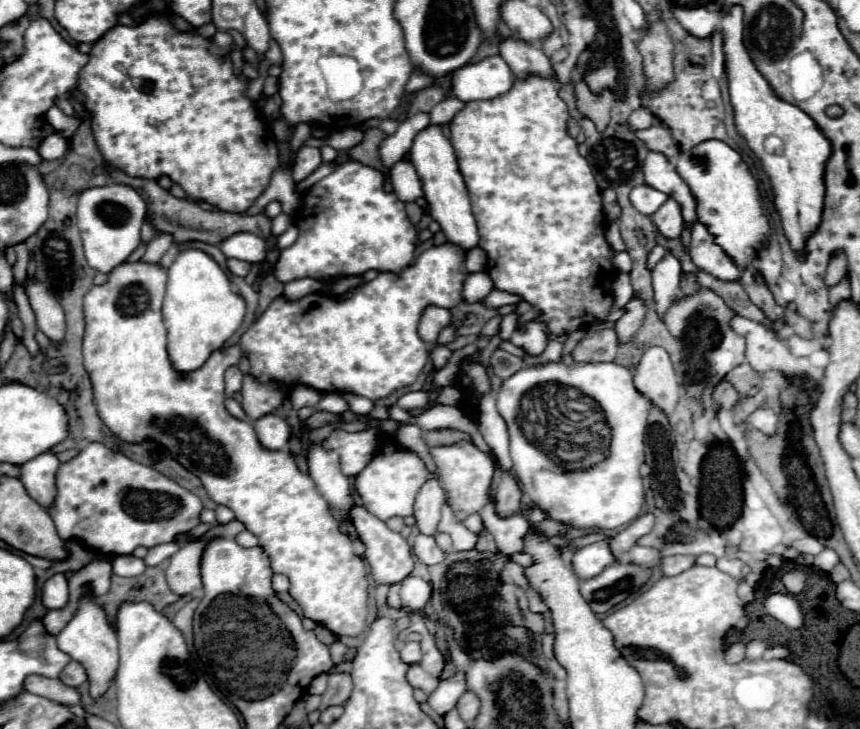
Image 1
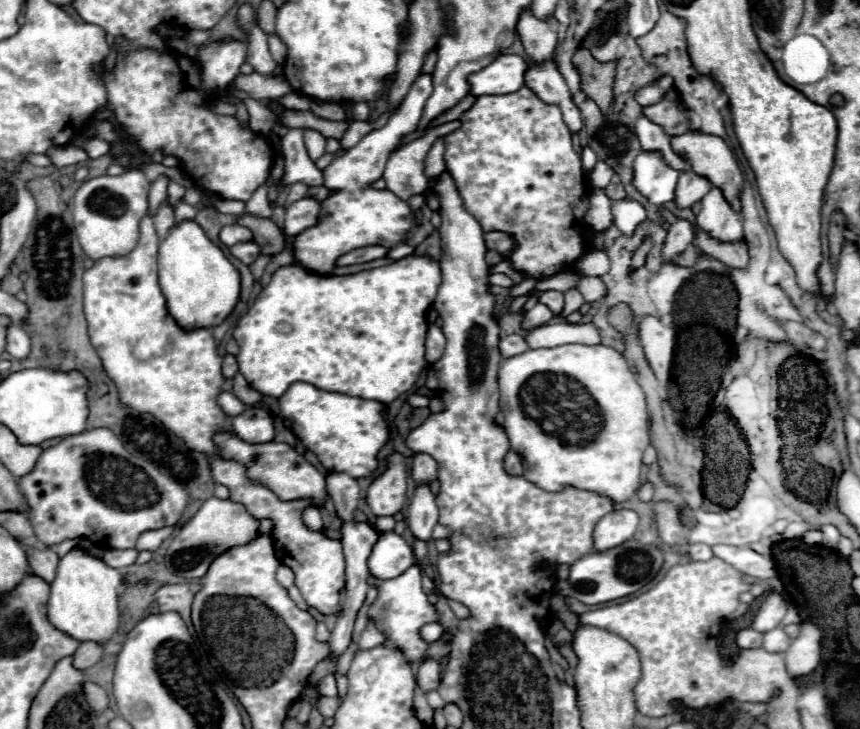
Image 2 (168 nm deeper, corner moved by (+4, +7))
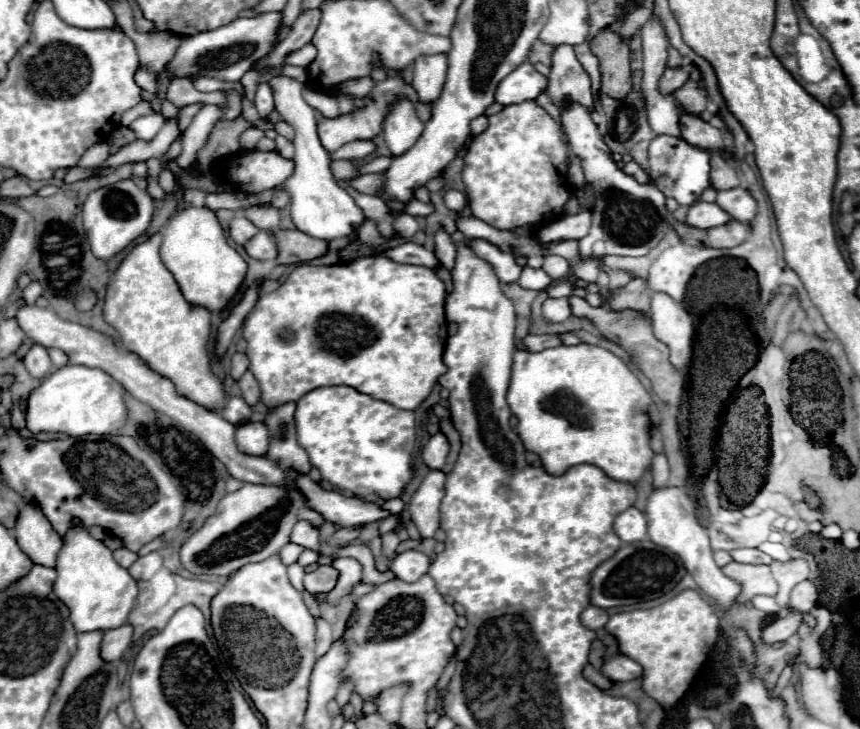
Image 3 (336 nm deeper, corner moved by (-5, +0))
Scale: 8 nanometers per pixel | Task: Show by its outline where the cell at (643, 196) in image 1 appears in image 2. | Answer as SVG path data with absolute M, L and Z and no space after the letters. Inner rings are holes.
M642 150L634 160L634 186L656 206L674 200L678 176L680 170L674 170L656 150Z

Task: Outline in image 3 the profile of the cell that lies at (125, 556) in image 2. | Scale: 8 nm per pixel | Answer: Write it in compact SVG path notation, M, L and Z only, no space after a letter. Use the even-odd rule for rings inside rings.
M121 547L121 549L113 551L113 557L115 557L115 561L117 561L121 567L125 567L125 569L129 569L129 567L139 559L139 555L137 555L137 553L131 553L131 551L129 551L129 549L125 549L125 547Z

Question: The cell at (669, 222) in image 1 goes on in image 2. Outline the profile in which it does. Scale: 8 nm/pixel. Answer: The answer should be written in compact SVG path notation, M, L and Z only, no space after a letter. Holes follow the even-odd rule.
M686 170L680 174L678 188L676 188L676 204L680 208L690 208L694 202L702 200L702 196L712 188L712 182L708 178L702 178L700 174Z

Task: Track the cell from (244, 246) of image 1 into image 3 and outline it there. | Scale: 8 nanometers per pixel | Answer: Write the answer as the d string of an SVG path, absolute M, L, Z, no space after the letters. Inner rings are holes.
M233 219L231 221L231 239L237 243L237 245L245 245L251 237L255 237L255 233L259 233L259 229L247 221L247 219Z

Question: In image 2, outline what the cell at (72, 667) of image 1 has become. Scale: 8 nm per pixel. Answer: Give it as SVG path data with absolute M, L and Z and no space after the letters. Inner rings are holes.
M82 642L74 652L74 666L80 670L94 666L102 658L102 650L104 646L98 642Z

